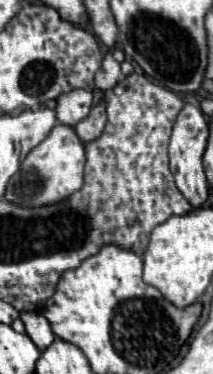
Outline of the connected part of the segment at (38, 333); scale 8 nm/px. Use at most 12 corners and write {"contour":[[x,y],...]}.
{"contour":[[22,313],[26,333],[40,351],[54,341],[42,313]]}

